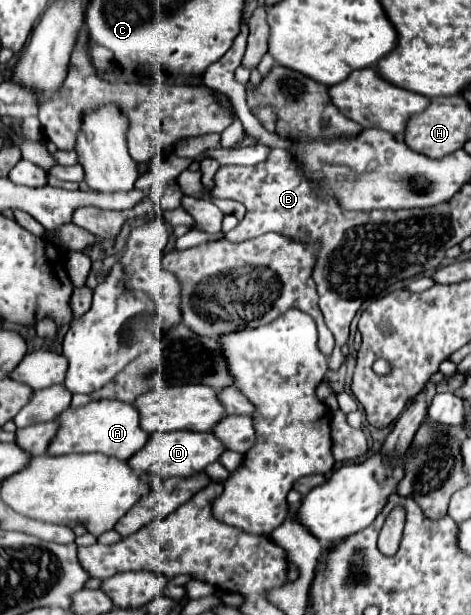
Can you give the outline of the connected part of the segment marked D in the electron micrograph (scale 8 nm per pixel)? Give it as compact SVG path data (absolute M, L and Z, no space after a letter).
M167 432L167 434L151 434L147 446L143 450L139 450L139 454L135 454L127 464L137 472L141 470L141 474L155 474L161 478L171 478L171 476L179 476L179 478L189 478L193 474L203 472L209 464L217 462L219 456L225 452L227 448L223 446L223 442L219 442L219 438L215 438L213 432Z

